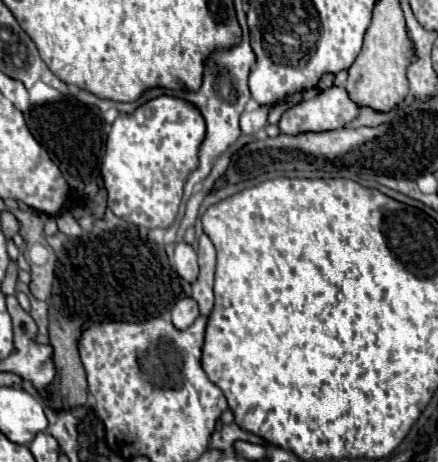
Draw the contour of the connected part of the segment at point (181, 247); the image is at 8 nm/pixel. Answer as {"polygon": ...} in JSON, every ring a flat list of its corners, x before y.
{"polygon":[[179,242,175,244,175,258,173,258,175,270,179,272,179,276,187,282,193,282,199,274,199,266,197,266,197,252,193,250,191,244,187,242]]}

